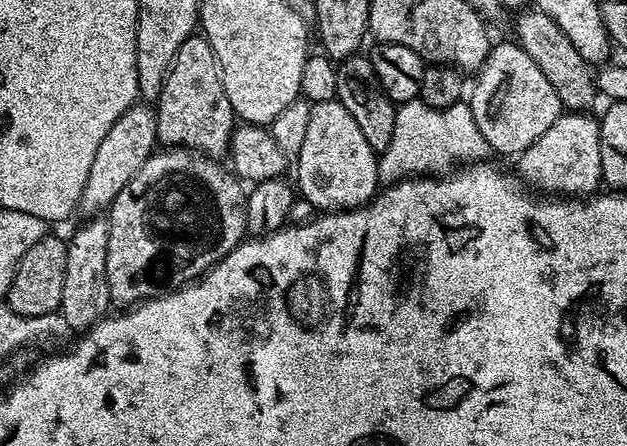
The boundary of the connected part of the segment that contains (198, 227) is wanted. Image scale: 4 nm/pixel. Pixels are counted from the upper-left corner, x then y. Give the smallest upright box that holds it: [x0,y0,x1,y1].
[107,146,246,306]

